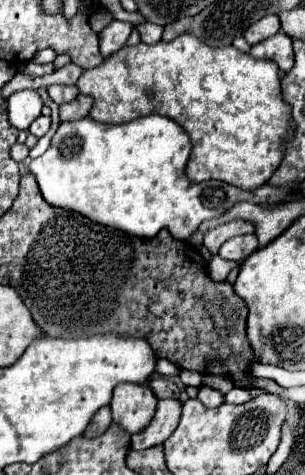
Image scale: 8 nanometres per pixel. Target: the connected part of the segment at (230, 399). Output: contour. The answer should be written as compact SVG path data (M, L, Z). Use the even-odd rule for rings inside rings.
M233 387L227 395L225 395L225 403L247 403L251 399L249 391L247 389L239 389L239 387Z

